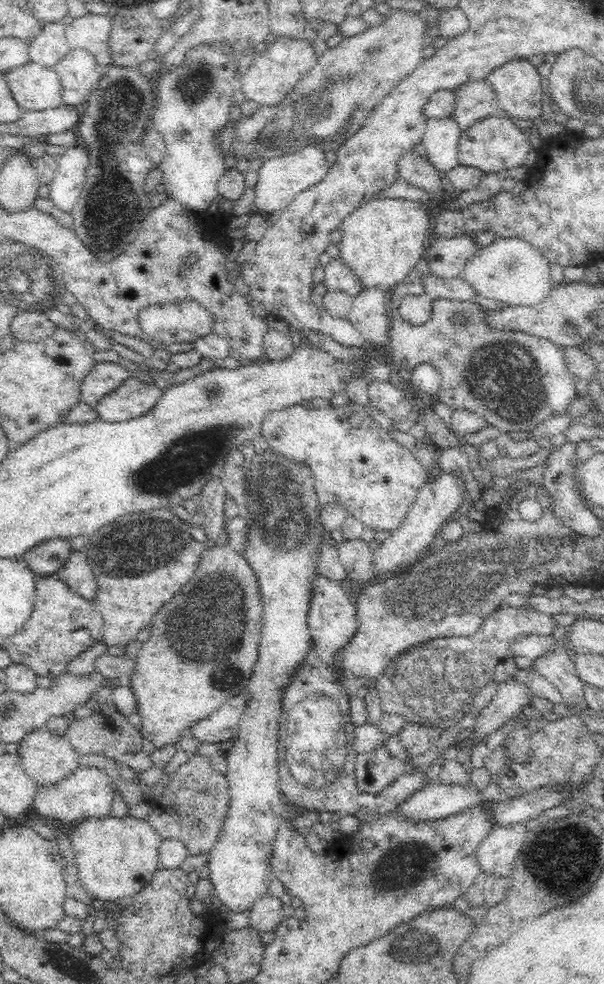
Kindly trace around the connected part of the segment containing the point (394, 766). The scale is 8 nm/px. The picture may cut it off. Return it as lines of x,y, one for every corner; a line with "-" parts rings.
384,745
356,756
353,780
360,793
375,795
392,784
409,767
404,760
391,756

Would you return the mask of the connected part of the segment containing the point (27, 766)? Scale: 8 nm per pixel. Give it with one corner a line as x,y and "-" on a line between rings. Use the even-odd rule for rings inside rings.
46,728
24,736
18,754
27,775
38,787
59,783
81,766
80,754
72,744

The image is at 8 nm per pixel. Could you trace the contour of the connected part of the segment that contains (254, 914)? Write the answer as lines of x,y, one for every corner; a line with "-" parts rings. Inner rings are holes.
266,893
261,896
248,911
249,926
253,930
262,934
263,932
273,931
285,917
282,913
282,903
280,899

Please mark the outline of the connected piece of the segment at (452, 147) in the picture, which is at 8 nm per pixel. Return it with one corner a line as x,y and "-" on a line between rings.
452,116
428,119
420,148
438,172
446,173
458,166
460,136
462,131

